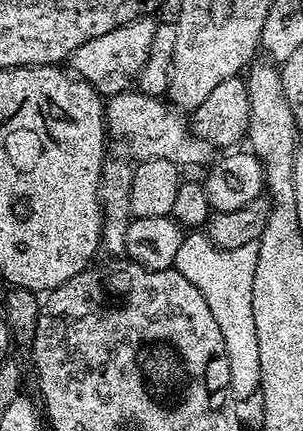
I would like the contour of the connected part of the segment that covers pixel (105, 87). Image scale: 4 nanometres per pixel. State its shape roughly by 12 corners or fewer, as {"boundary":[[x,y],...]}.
{"boundary":[[154,17],[85,40],[71,73],[124,94],[149,58]]}

